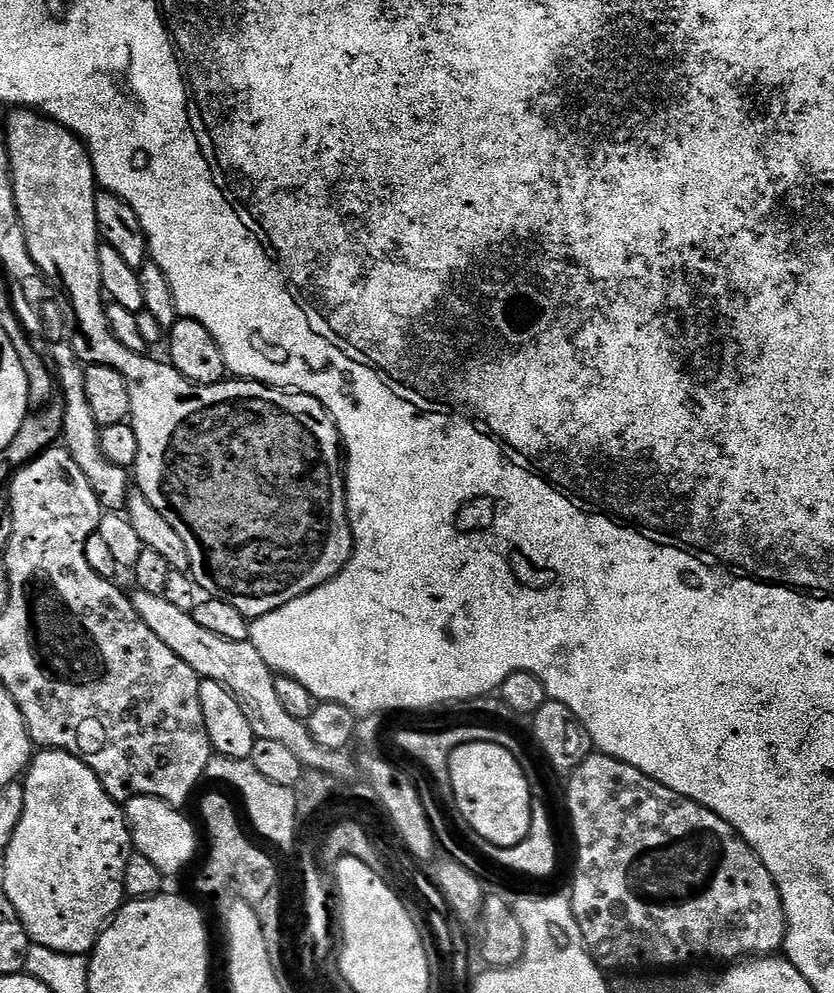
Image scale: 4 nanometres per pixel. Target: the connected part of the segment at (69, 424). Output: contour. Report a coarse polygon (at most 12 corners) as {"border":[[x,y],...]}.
{"border":[[85,374],[56,378],[62,447],[101,509],[128,503],[129,469],[102,454]]}

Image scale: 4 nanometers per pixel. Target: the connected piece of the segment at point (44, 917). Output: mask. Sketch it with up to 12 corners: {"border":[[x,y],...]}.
{"border":[[37,751],[3,849],[32,944],[84,956],[125,903],[125,809]]}

